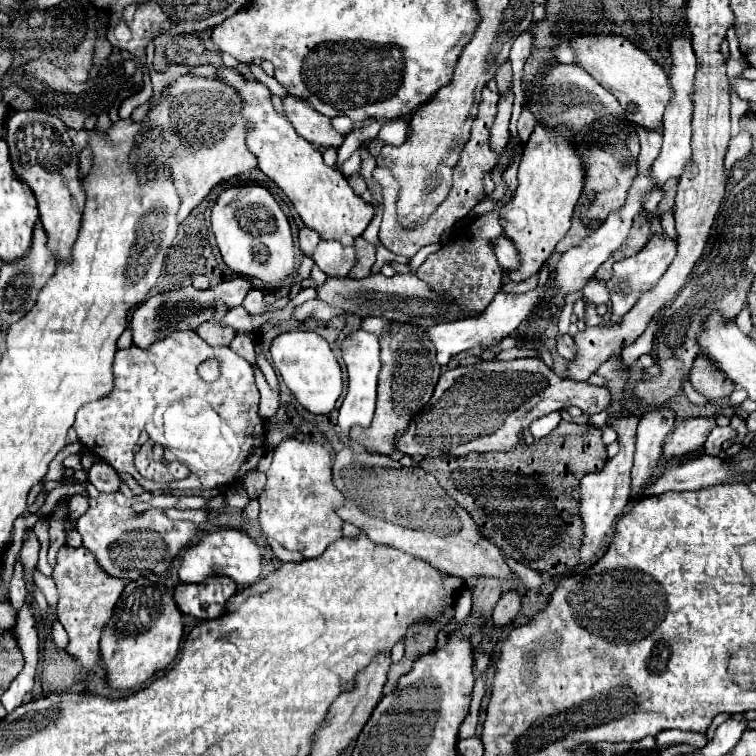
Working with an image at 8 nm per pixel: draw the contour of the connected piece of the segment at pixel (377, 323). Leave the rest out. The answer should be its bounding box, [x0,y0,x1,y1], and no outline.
[361,318,387,334]

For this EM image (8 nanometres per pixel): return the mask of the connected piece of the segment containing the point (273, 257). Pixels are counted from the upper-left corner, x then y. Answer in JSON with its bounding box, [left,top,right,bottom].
[211,186,295,284]

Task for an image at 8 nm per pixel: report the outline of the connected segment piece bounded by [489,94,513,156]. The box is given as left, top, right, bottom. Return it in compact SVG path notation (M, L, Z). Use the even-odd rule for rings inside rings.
M509 94L507 98L499 100L499 112L497 118L491 126L491 148L503 156L509 144L509 120L511 120L511 104L513 104L513 94Z

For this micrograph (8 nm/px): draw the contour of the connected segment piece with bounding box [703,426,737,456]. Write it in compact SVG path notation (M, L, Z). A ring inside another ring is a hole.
M717 426L711 434L709 434L709 438L707 438L707 442L705 442L705 454L711 454L711 456L715 456L719 450L721 450L721 446L723 446L723 442L727 442L727 440L731 440L731 438L735 438L737 436L737 430L735 428L731 428L731 426Z

